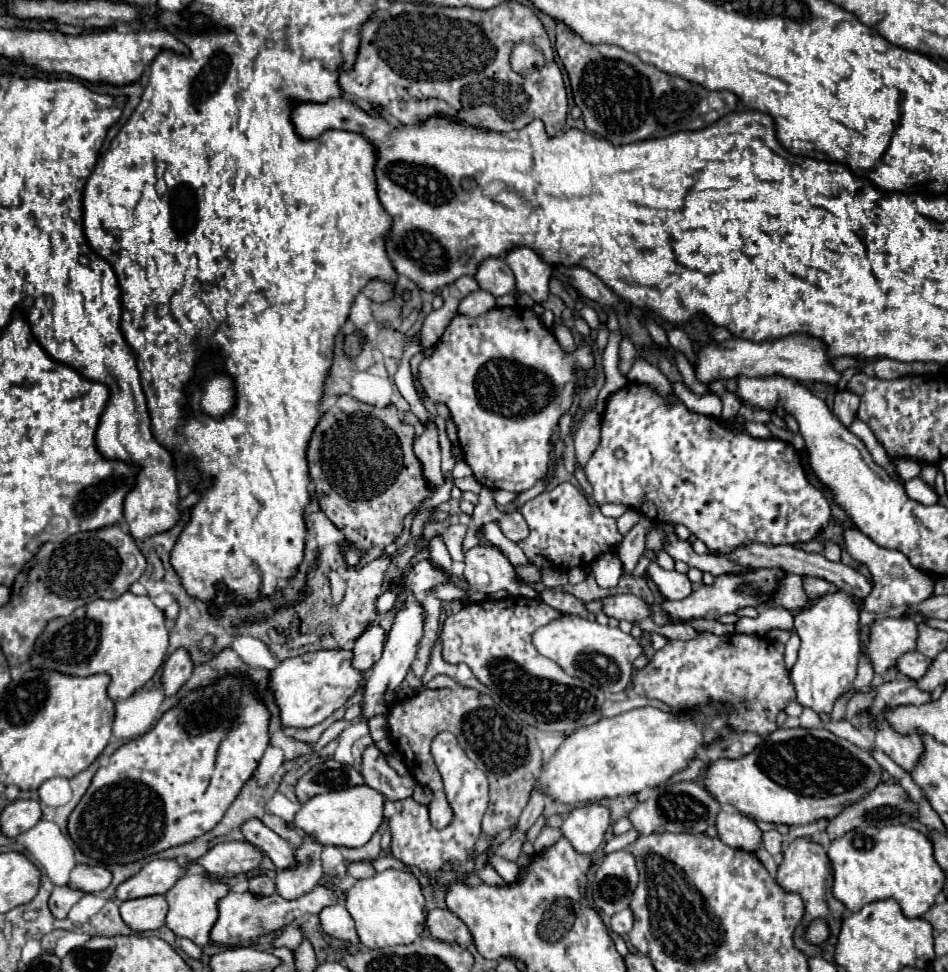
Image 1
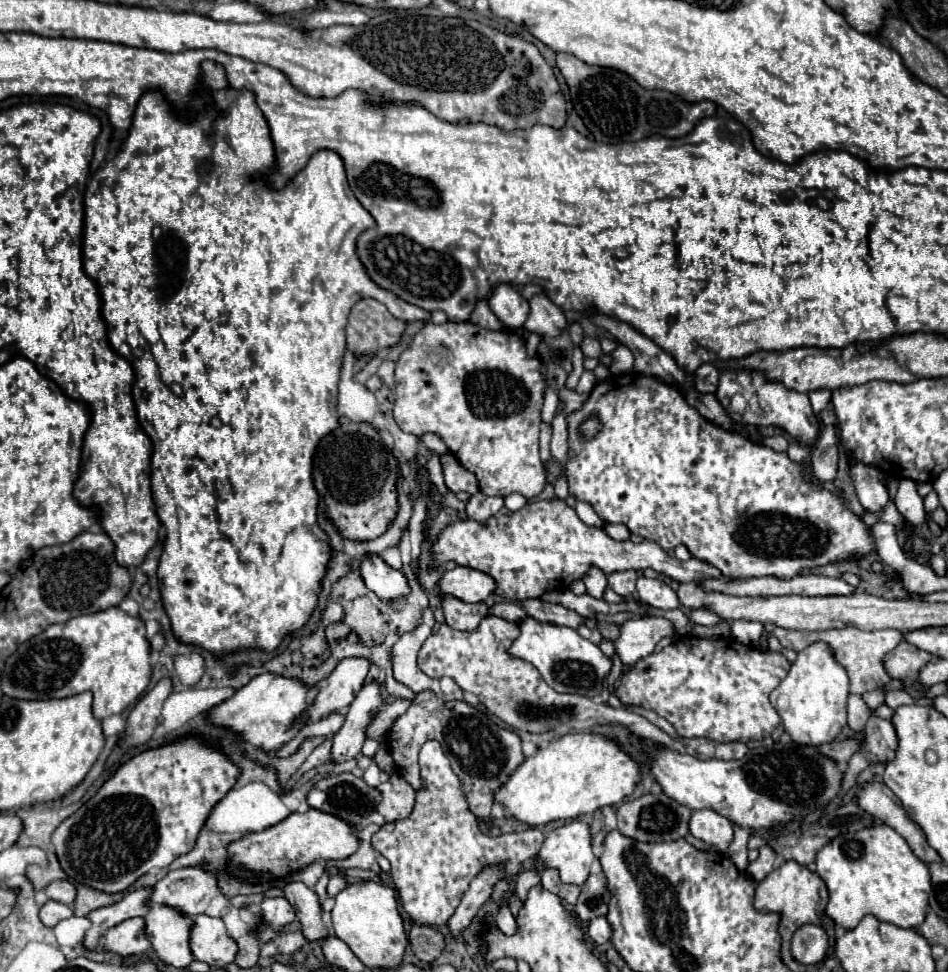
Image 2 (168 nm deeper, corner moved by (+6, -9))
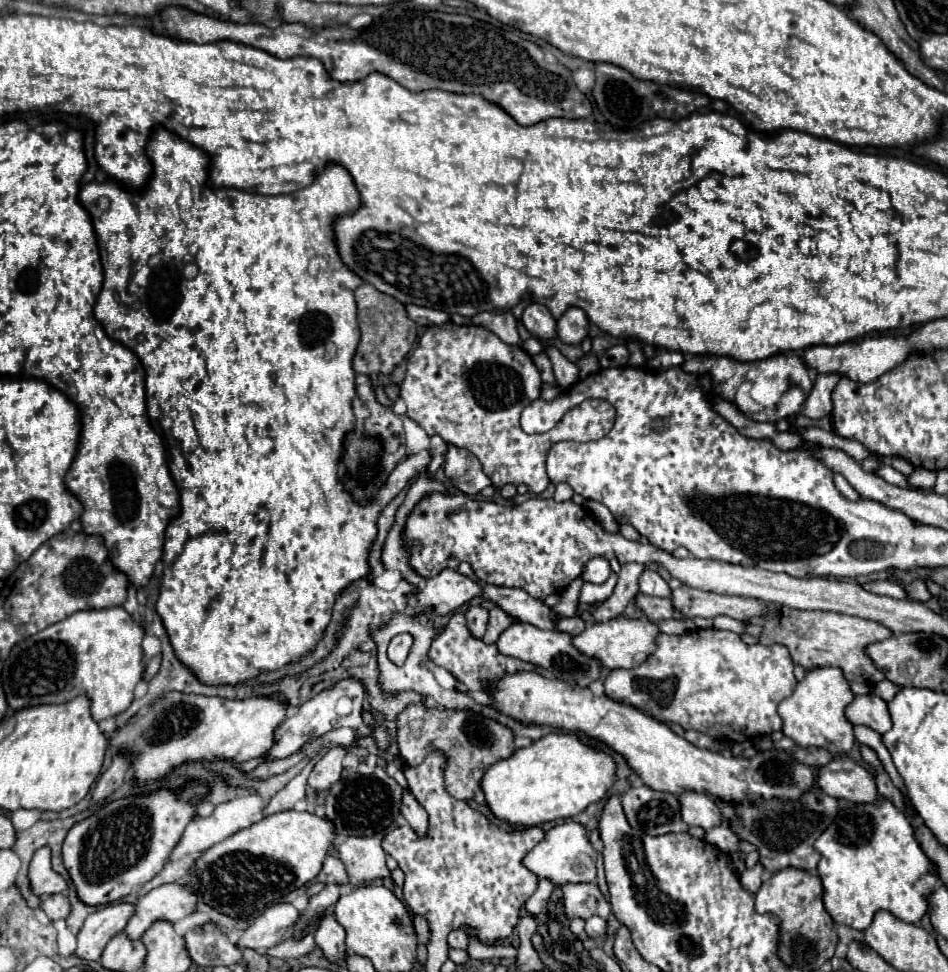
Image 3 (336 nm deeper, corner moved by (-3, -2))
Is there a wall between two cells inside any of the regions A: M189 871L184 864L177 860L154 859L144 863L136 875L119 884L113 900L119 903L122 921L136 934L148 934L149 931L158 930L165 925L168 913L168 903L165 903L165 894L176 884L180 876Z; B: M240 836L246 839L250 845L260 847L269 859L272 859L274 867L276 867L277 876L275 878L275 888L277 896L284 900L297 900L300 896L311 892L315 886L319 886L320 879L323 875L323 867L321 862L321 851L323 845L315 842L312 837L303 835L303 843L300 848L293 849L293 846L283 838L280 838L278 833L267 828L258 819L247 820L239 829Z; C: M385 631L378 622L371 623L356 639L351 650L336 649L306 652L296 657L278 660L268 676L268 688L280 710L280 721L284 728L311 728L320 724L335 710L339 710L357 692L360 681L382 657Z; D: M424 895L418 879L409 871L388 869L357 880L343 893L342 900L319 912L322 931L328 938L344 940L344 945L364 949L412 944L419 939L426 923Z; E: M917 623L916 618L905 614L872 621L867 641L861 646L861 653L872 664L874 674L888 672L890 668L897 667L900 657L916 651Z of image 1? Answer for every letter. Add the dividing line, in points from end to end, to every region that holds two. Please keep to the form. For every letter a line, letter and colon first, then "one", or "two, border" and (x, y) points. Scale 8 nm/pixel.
A: two, border (164, 896), (159, 894), (148, 895), (146, 897), (126, 899), (119, 903)
B: two, border (295, 849), (294, 856), (297, 864), (288, 870), (277, 871)
C: two, border (351, 651), (351, 664), (363, 674)
D: two, border (342, 900), (345, 909), (352, 919), (360, 945)
E: one

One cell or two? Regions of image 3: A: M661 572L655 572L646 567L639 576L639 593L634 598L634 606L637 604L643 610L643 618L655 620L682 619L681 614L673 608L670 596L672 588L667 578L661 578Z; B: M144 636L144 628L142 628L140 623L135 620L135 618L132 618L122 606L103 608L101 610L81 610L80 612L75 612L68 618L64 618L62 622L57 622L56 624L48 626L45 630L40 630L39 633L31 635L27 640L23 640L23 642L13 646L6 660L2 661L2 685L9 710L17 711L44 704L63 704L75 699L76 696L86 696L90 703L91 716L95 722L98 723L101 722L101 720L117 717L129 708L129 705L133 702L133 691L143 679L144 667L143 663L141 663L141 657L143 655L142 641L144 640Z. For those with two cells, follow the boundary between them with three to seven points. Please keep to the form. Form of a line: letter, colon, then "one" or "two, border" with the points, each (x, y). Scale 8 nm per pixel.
A: two, border (639, 593), (654, 595), (669, 599)
B: one

